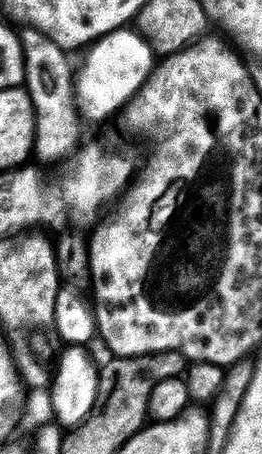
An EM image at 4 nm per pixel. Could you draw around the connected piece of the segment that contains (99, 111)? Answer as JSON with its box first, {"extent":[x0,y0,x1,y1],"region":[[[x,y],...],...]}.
{"extent":[75,30,155,121],"region":[[[133,30],[102,36],[88,52],[85,65],[75,76],[77,107],[86,121],[105,120],[117,111],[120,113],[141,90],[153,73],[155,53],[145,39]]]}

